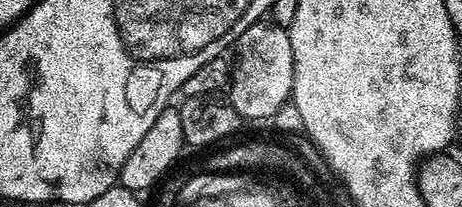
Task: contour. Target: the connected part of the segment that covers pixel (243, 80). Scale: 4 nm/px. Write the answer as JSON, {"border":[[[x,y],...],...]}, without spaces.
{"border":[[[260,21],[249,25],[249,29],[245,29],[245,33],[241,33],[241,37],[237,40],[237,52],[239,56],[234,56],[233,70],[231,73],[231,81],[229,84],[229,102],[231,108],[239,114],[240,120],[247,121],[247,119],[265,119],[271,121],[274,115],[281,110],[291,98],[291,90],[293,89],[293,45],[291,44],[291,33],[286,27],[278,27],[276,23],[270,21]]]}

